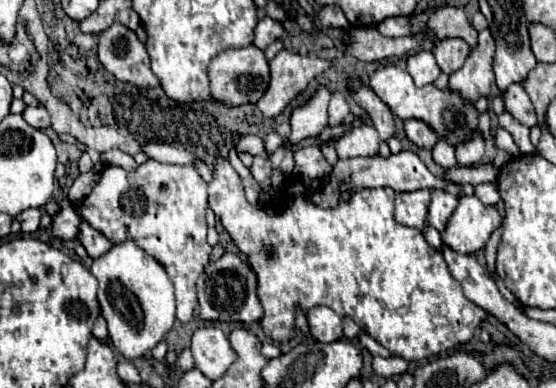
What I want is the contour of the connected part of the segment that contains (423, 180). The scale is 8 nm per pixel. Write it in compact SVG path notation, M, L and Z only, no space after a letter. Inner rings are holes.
M402 151L398 155L390 155L388 159L374 155L374 157L354 157L354 159L340 159L334 165L332 171L332 179L326 185L324 191L316 191L310 194L310 200L313 203L326 203L326 207L334 207L334 203L338 203L338 199L348 201L350 199L350 191L358 191L358 187L392 187L394 191L416 191L416 189L440 189L440 191L448 191L456 197L462 197L464 193L460 191L458 183L452 181L444 181L442 177L432 175L426 165L418 159L418 155L414 151Z

